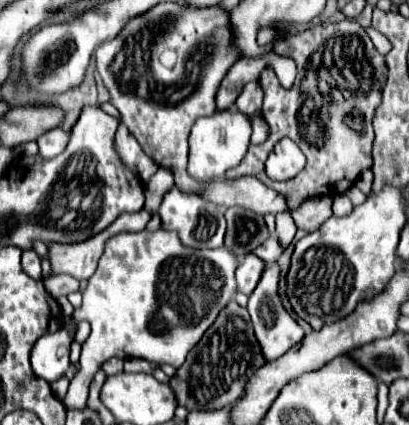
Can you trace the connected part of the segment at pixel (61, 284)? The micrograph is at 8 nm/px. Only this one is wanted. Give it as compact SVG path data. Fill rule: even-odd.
M58 274L58 276L52 276L52 278L46 278L44 280L44 286L46 290L58 298L58 296L68 296L70 292L78 292L78 286L80 282L72 276L66 276L66 274Z

